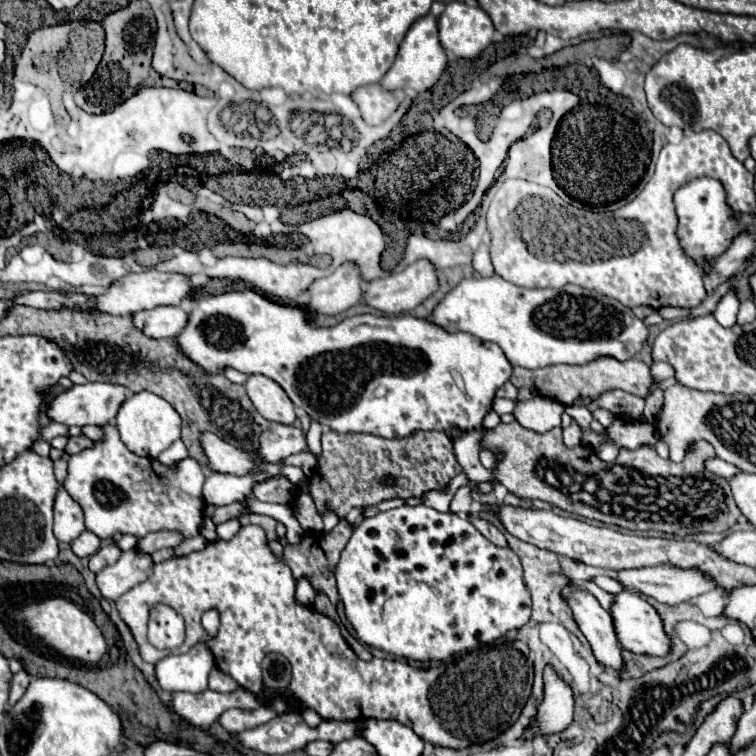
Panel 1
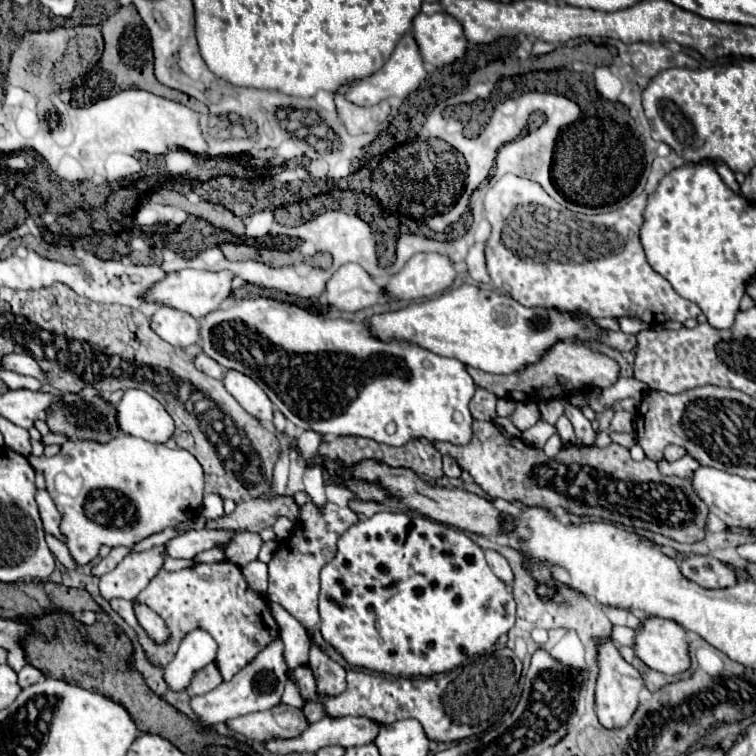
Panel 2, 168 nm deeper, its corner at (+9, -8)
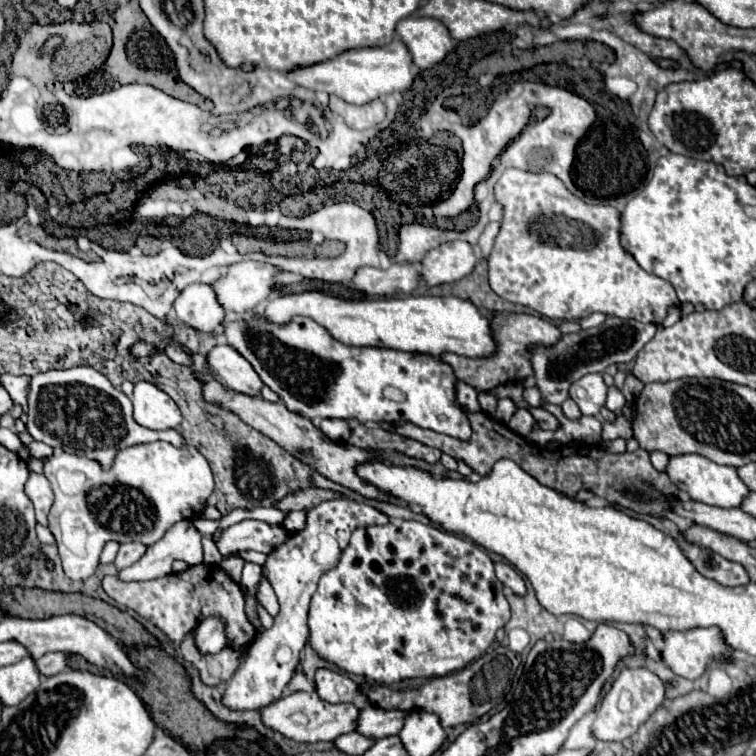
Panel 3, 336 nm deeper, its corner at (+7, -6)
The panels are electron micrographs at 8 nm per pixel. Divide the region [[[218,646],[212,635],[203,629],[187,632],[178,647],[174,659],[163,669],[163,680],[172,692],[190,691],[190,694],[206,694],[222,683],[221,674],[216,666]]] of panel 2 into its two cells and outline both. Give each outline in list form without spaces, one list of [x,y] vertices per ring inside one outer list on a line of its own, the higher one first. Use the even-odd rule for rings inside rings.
[[[203,629],[187,632],[174,659],[163,669],[163,680],[172,692],[189,691],[193,676],[208,664],[215,663],[218,646]]]
[[[211,663],[206,668],[202,668],[199,672],[196,672],[193,676],[189,691],[193,695],[206,694],[214,690],[214,688],[217,688],[221,683],[222,678],[218,667],[216,663]]]

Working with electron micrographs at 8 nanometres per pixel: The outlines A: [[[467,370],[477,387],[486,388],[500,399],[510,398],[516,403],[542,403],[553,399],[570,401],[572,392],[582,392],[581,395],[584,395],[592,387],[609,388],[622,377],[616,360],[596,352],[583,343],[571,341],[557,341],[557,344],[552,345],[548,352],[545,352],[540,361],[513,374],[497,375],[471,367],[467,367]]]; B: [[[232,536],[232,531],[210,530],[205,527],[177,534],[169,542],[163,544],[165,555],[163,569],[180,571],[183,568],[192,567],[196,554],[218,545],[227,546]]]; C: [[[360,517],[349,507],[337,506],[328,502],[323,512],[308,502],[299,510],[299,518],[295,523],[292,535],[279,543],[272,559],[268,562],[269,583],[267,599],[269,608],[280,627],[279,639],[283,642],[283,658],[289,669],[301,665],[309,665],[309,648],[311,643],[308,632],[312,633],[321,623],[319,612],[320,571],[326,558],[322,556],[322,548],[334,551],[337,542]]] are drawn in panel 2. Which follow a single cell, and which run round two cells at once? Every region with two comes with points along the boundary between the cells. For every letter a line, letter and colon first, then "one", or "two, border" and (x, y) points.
A: one
B: two, border (165, 557), (179, 558), (192, 559)
C: two, border (269, 601), (276, 601), (282, 605), (307, 632)

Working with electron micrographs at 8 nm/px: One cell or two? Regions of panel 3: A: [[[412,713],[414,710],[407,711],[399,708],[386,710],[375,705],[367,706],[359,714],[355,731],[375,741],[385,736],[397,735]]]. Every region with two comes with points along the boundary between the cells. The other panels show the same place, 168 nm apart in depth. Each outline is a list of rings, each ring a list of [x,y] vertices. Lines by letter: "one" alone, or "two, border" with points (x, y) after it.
A: one

